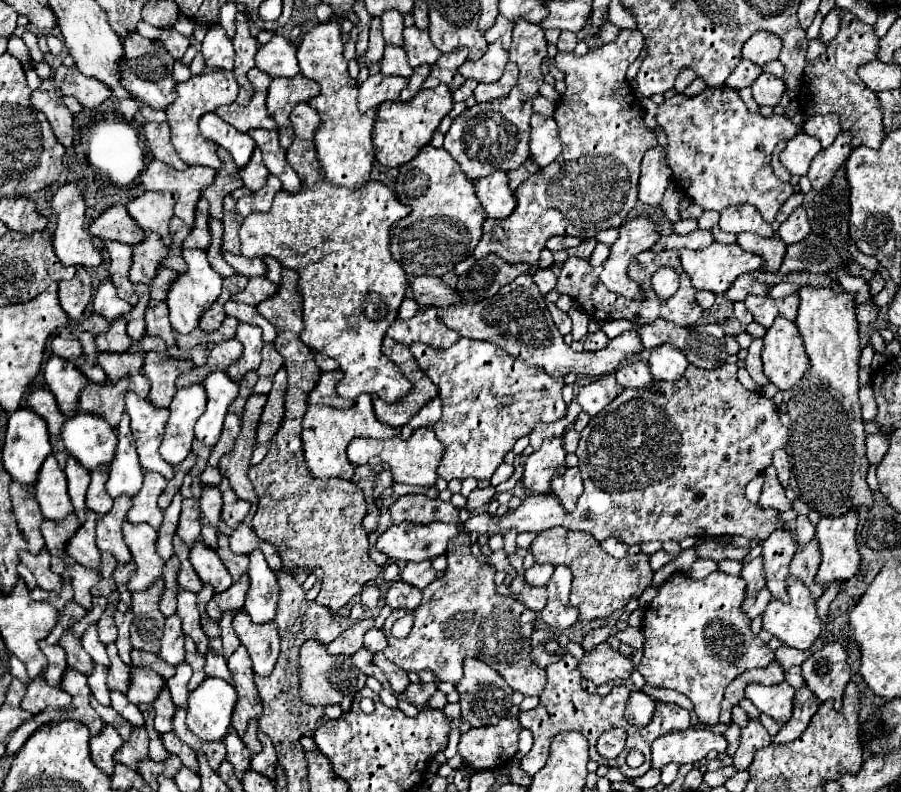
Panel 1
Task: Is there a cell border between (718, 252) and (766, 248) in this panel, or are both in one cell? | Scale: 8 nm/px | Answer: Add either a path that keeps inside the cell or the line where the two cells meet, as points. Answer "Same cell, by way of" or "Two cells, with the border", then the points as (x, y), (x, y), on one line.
Two cells, with the border (736, 243), (740, 247), (742, 247), (744, 251), (755, 253), (756, 255), (762, 257), (762, 259), (764, 260), (764, 264), (762, 265), (761, 270)

